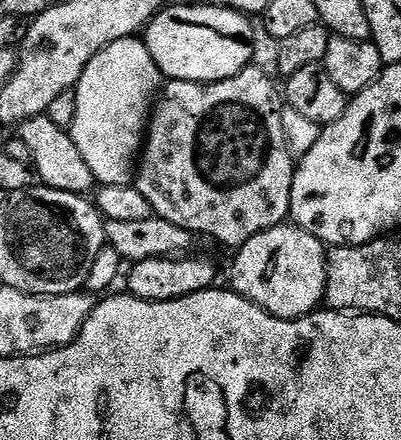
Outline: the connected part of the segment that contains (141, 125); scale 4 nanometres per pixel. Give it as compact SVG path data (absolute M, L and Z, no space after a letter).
M130 37L107 45L83 69L75 88L75 121L71 134L83 161L101 185L130 186L147 142L147 128L163 76L144 38Z

